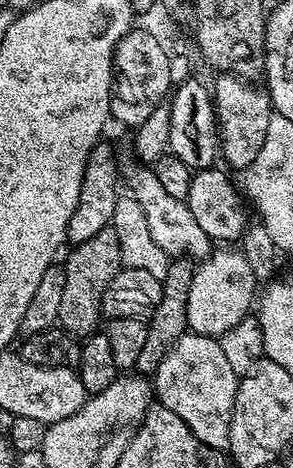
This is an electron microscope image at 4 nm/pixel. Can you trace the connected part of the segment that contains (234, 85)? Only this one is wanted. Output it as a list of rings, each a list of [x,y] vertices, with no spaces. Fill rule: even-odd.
[[[219,74],[214,79],[213,101],[222,161],[224,158],[232,171],[235,169],[236,172],[242,172],[249,164],[253,164],[257,152],[261,152],[261,144],[265,144],[265,131],[269,128],[273,113],[271,95],[254,81],[232,74]]]

